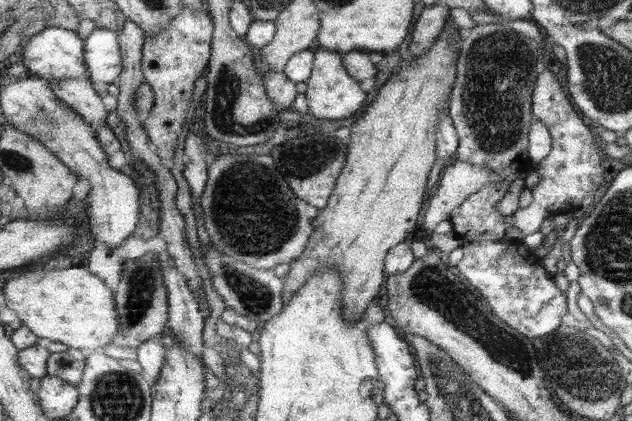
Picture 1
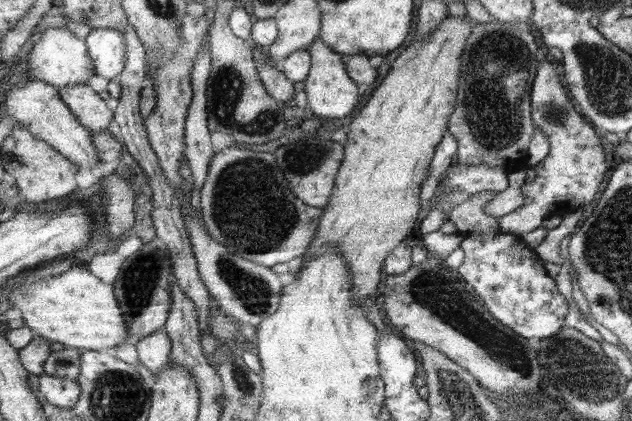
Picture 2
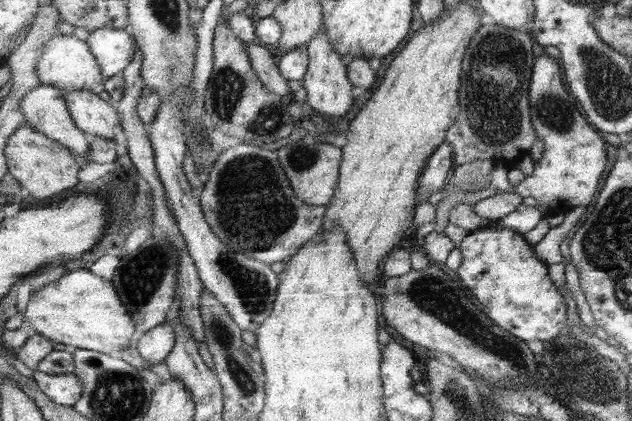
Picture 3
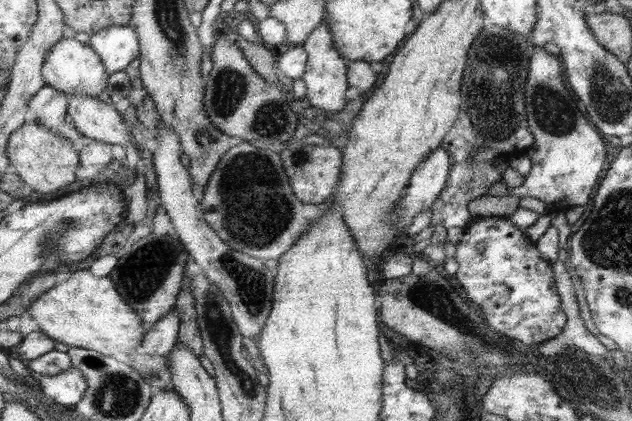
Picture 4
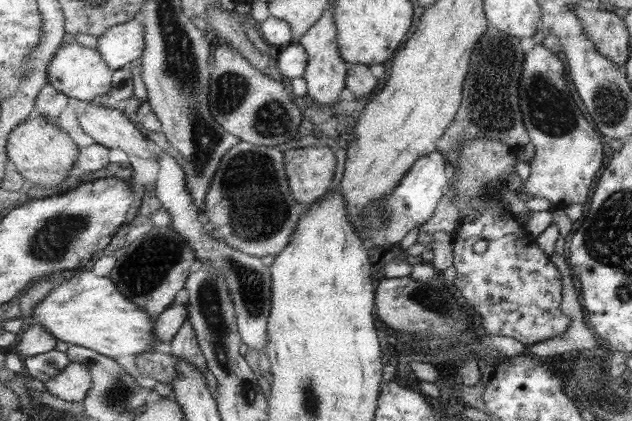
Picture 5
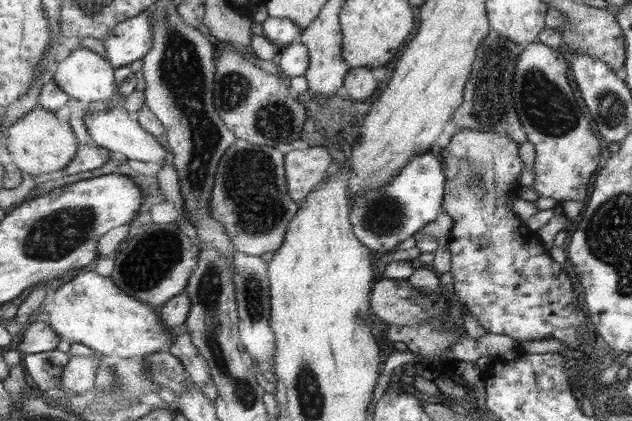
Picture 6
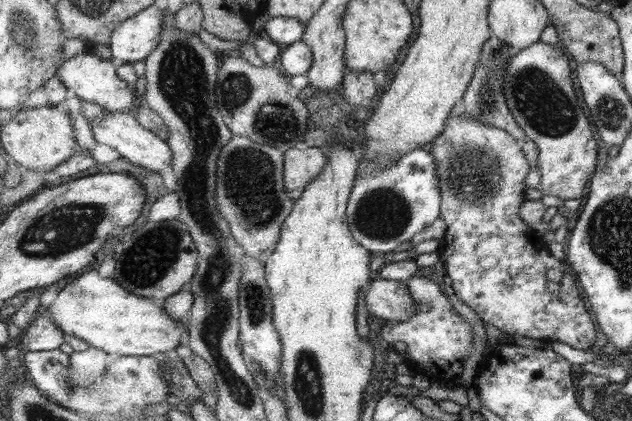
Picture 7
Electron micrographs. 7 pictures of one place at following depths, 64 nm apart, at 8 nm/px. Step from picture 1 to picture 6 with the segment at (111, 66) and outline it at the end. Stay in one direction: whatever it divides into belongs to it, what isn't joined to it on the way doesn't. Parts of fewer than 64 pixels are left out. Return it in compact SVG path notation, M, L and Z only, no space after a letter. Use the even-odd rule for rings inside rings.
M149 12L120 22L103 42L106 58L115 68L145 58L153 47L153 20Z

